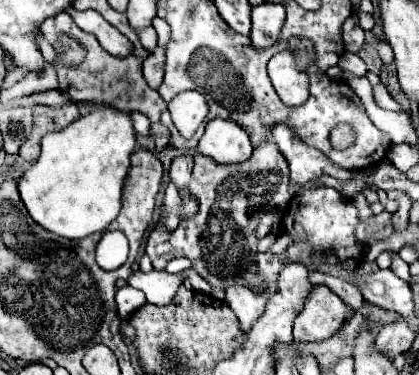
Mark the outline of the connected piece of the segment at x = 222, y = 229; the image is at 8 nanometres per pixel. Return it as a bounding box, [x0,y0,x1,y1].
[146,140,290,288]

